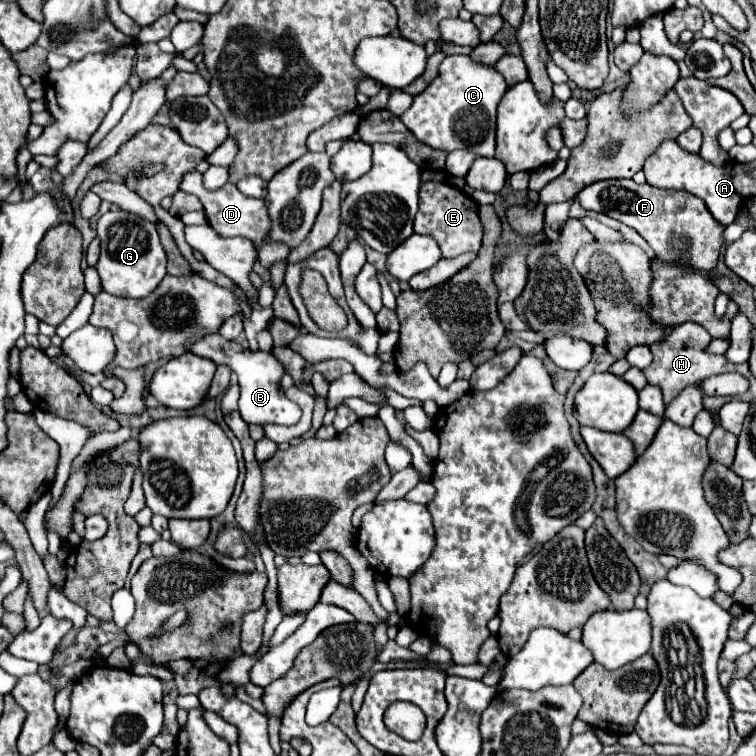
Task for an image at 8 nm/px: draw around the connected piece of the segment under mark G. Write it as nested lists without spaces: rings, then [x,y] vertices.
[[[107,211],[97,221],[97,237],[101,239],[101,257],[97,263],[97,273],[103,283],[103,291],[119,297],[143,299],[165,277],[167,255],[161,247],[157,229],[151,221],[125,211]]]

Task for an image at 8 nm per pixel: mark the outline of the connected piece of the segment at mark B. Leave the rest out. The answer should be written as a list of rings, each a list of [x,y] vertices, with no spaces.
[[[213,333],[209,337],[201,337],[197,345],[191,349],[199,357],[207,357],[217,365],[227,363],[235,373],[237,373],[238,384],[240,386],[240,398],[238,407],[243,421],[247,425],[267,425],[267,423],[277,423],[277,425],[295,425],[301,419],[301,409],[295,407],[293,401],[287,401],[279,379],[285,375],[285,367],[267,351],[251,351],[249,347],[241,347],[237,341],[225,341],[219,333]]]

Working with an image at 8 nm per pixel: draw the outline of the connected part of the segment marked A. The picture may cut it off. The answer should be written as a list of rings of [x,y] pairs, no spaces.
[[[665,141],[643,165],[643,173],[649,185],[665,189],[683,189],[687,193],[701,197],[707,203],[711,215],[723,225],[731,225],[743,203],[753,197],[753,193],[745,189],[745,181],[753,181],[753,177],[749,177],[753,169],[755,165],[751,161],[729,161],[723,167],[715,167],[709,161],[705,161],[699,153],[685,153],[685,149],[681,149],[675,141]]]

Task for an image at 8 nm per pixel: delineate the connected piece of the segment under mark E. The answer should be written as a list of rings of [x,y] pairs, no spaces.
[[[425,181],[419,191],[419,211],[415,217],[415,233],[419,235],[431,235],[441,245],[443,257],[457,257],[467,251],[479,251],[481,249],[481,237],[483,237],[483,225],[477,213],[479,205],[469,197],[465,191],[447,185],[445,181]]]

